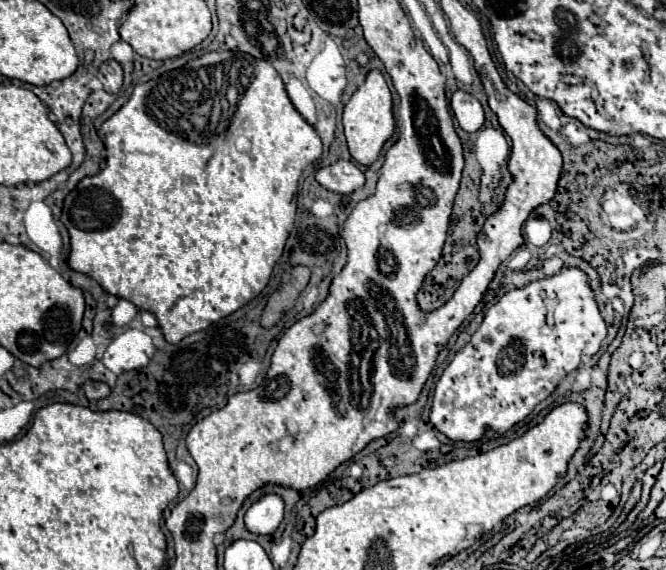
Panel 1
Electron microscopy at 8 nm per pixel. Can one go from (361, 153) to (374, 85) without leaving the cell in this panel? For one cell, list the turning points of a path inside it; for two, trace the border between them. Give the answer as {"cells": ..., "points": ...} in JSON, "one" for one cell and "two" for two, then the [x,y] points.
{"cells":"one","points":[[367,144],[366,127]]}

